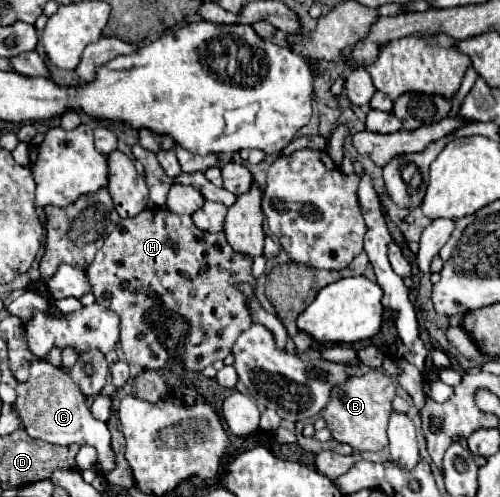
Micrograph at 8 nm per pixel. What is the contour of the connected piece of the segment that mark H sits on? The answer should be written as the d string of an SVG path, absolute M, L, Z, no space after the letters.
M145 209L131 219L121 219L121 223L105 239L103 247L97 251L95 261L87 267L87 279L91 281L91 293L97 303L107 309L113 309L121 317L121 349L129 363L137 363L145 369L161 369L175 357L167 353L155 327L147 325L147 313L153 307L163 307L171 313L177 313L189 323L189 335L183 341L177 357L191 371L203 371L207 365L213 365L219 359L225 359L231 353L239 333L253 325L253 313L247 305L245 293L239 289L241 283L249 283L257 289L257 281L251 273L251 257L239 253L227 245L225 233L201 231L193 225L189 215L177 215L169 209Z

